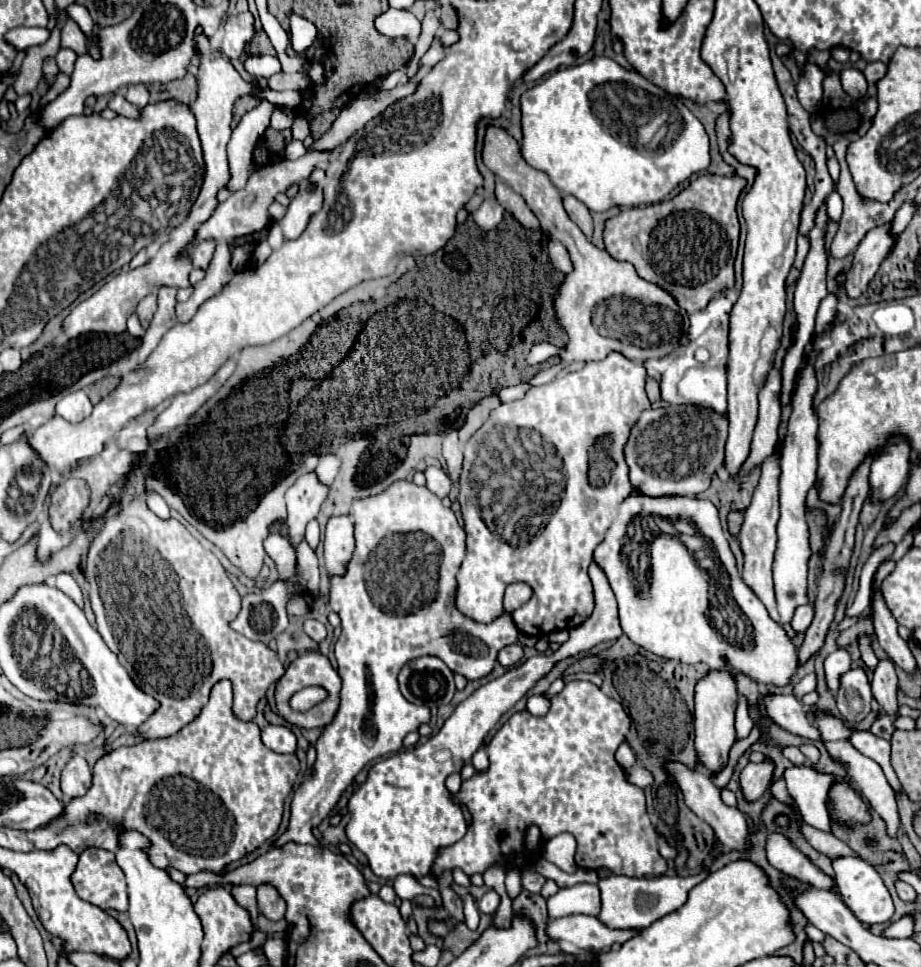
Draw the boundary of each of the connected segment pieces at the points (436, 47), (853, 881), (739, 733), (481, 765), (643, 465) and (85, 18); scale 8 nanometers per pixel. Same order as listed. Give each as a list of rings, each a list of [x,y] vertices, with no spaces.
[[[435,38],[429,49],[420,60],[420,68],[432,68],[445,57],[445,50],[438,38]]]
[[[837,857],[833,859],[833,869],[835,869],[835,881],[841,891],[841,899],[847,903],[847,907],[855,913],[857,919],[861,919],[865,925],[889,921],[889,917],[893,915],[893,901],[879,873],[871,865],[867,865],[857,857]]]
[[[740,694],[735,716],[736,740],[747,737],[753,726],[754,722],[749,717],[747,709],[747,699],[744,695]]]
[[[481,747],[481,749],[473,755],[471,763],[473,763],[473,767],[475,767],[475,773],[479,773],[479,771],[487,771],[487,767],[489,767],[489,759],[487,759],[487,751],[485,751],[485,747]]]
[[[669,405],[661,409],[647,409],[631,429],[625,443],[625,461],[629,467],[631,485],[641,487],[645,495],[699,495],[709,489],[719,465],[725,465],[725,441],[727,441],[727,413],[719,415],[713,409],[697,405]]]
[[[74,3],[66,9],[66,13],[70,19],[74,20],[81,27],[81,31],[85,31],[87,43],[93,43],[91,31],[93,31],[94,23],[91,21],[91,17],[89,17],[89,11],[85,7]]]

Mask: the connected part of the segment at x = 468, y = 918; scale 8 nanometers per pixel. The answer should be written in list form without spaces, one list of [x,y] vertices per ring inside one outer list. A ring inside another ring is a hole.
[[[467,893],[465,897],[463,897],[463,903],[465,903],[465,923],[467,923],[467,927],[469,929],[477,929],[477,925],[479,925],[479,909],[475,907],[475,899],[473,899],[473,895],[471,893]]]

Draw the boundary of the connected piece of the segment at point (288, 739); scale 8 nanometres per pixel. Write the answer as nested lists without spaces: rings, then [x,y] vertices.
[[[267,725],[261,731],[261,739],[269,749],[273,749],[277,753],[293,753],[297,749],[297,739],[289,727]]]

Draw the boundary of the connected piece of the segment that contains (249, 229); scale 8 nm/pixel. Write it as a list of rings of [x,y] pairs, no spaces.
[[[307,151],[297,161],[287,161],[285,159],[281,163],[267,165],[261,171],[255,171],[251,175],[251,179],[247,181],[247,187],[245,189],[231,193],[231,197],[213,211],[211,219],[207,219],[207,223],[201,223],[199,225],[199,231],[195,231],[195,245],[201,239],[203,241],[207,241],[207,239],[231,241],[231,239],[237,239],[237,237],[243,237],[243,235],[251,235],[255,231],[261,231],[267,225],[267,221],[269,221],[269,205],[275,203],[277,193],[285,193],[291,185],[295,185],[301,179],[305,179],[307,175],[311,175],[311,171],[319,167],[319,163],[325,163],[327,165],[331,157],[333,157],[333,151],[331,151],[331,155],[319,155],[319,151]]]

